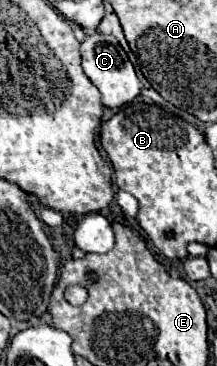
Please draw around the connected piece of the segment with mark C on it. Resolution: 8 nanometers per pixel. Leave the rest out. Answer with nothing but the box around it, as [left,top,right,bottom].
[82,31,142,109]

